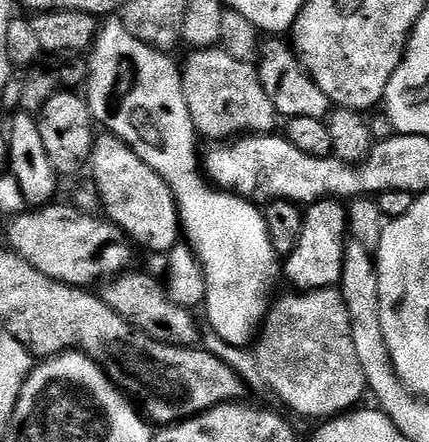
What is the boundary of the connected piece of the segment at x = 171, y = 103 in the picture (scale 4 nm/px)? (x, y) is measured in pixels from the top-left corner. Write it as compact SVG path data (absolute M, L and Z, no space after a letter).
M107 18L99 26L88 55L89 74L84 84L84 98L94 114L95 124L102 126L103 123L109 134L128 144L172 189L174 200L178 202L181 234L196 253L206 278L204 312L210 322L209 330L228 341L230 347L246 349L255 342L275 298L274 286L278 279L280 283L280 256L272 249L265 214L259 208L257 211L251 200L211 185L200 170L200 136L194 129L192 113L188 113L179 64L174 64L170 58L167 52L136 41L136 37L124 29L121 18Z

